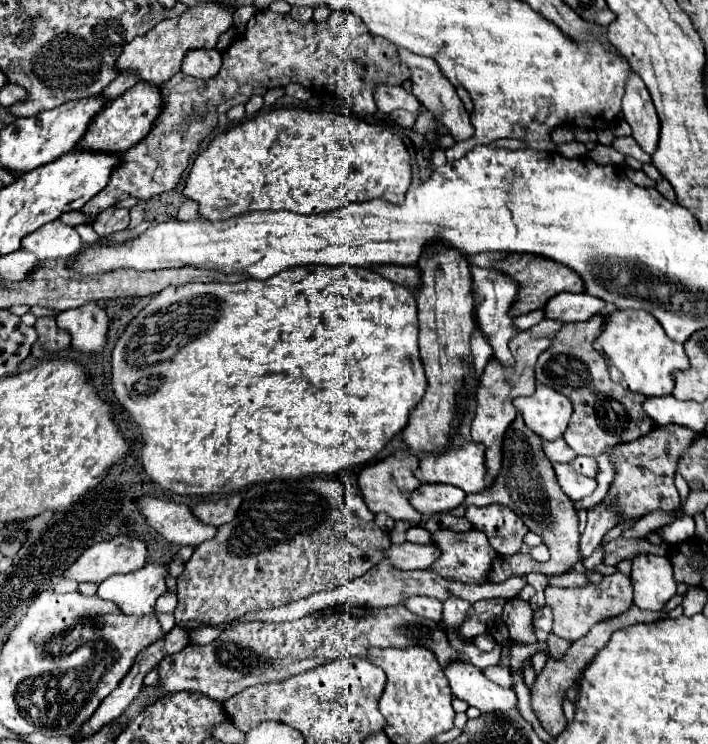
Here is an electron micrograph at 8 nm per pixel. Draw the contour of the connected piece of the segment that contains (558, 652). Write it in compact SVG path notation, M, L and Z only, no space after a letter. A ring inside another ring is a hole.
M550 632L550 634L548 634L548 654L550 654L550 656L554 656L554 658L564 656L568 646L570 646L570 644L568 644L564 638L556 636L554 632Z

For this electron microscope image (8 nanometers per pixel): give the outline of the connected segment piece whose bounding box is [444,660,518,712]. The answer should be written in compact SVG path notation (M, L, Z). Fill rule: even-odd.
M466 660L450 662L444 668L444 676L450 682L452 694L480 712L506 712L506 708L518 704L514 690L506 690L490 682L482 670L474 668L470 662L466 664Z

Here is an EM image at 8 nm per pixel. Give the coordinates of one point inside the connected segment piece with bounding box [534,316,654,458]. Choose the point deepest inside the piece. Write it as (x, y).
(604, 413)

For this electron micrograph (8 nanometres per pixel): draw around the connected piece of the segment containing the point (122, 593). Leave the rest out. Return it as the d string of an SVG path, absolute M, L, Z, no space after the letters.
M146 564L138 572L132 572L130 576L110 576L110 580L106 580L106 584L98 586L98 596L114 602L122 614L130 614L130 616L152 614L156 598L160 594L164 594L164 590L166 590L166 580L164 580L166 572L168 572L166 564Z

